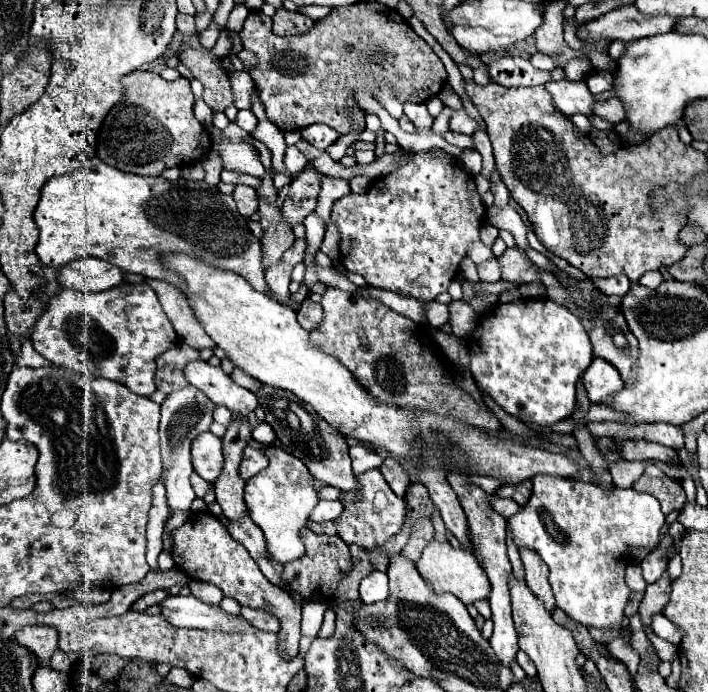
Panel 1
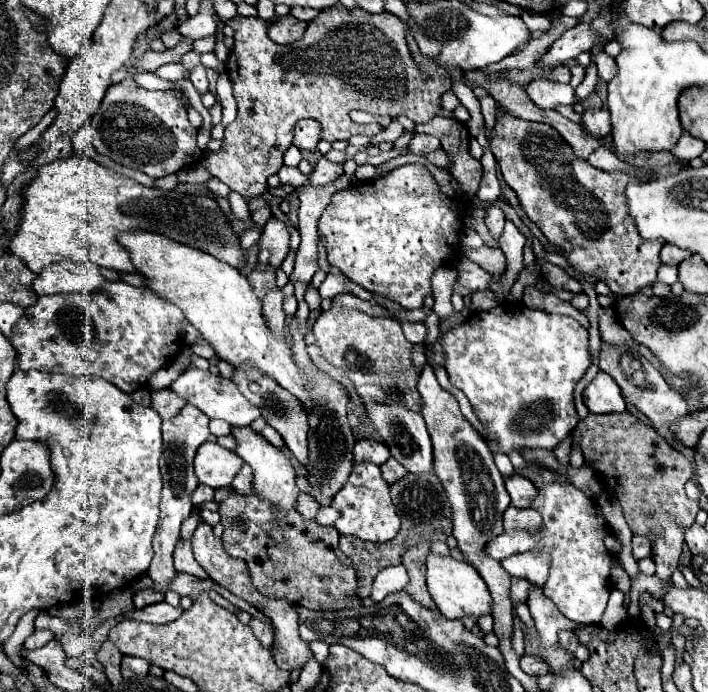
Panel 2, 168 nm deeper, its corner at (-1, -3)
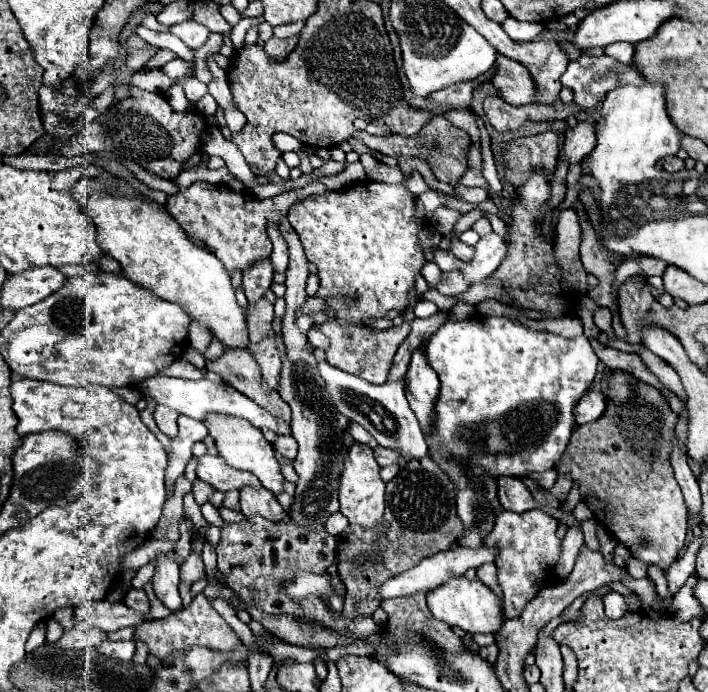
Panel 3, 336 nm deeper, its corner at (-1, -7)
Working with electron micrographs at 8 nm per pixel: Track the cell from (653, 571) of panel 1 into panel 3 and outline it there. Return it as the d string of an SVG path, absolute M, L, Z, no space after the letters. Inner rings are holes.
M630 558L626 562L626 568L630 572L632 578L646 578L648 576L648 564L644 564L642 560L636 560L636 558Z

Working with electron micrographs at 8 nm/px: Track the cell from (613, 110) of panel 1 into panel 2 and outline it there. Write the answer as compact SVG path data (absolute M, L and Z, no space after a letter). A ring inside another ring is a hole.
M592 108L582 114L580 126L594 138L606 138L610 134L610 116L606 108Z

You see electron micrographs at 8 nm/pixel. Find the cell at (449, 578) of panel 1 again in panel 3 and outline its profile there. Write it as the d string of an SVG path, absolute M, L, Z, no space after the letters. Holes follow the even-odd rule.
M450 576L446 584L428 592L428 608L436 620L442 620L450 626L458 626L464 632L496 632L500 628L500 600L494 592L480 584L480 580L468 580L466 576Z

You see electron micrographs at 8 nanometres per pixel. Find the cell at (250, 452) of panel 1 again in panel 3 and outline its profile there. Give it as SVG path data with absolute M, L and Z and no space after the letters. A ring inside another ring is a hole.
M252 486L242 488L240 490L240 504L242 504L244 516L260 514L268 520L282 520L286 516L286 512L282 510L276 496L272 492L268 492L266 488L252 488Z

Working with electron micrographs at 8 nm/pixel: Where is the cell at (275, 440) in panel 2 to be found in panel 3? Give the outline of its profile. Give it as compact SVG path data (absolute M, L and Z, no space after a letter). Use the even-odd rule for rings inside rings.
M276 436L276 442L274 442L274 450L288 458L288 460L294 460L296 458L296 440L292 440L292 436Z

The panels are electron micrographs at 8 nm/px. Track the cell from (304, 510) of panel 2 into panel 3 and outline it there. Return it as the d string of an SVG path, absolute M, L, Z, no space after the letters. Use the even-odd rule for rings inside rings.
M286 482L286 488L284 488L282 496L278 494L278 502L280 502L282 508L288 512L288 508L292 508L292 500L294 500L294 484Z

